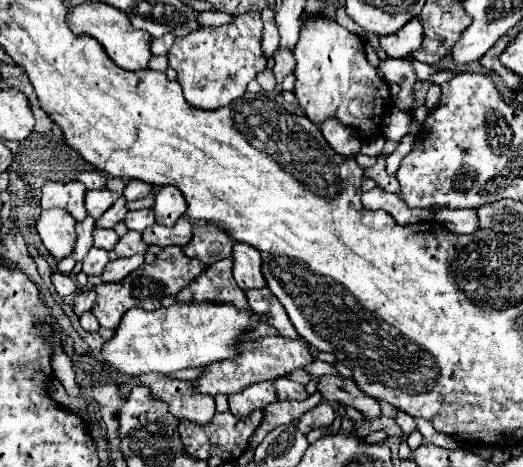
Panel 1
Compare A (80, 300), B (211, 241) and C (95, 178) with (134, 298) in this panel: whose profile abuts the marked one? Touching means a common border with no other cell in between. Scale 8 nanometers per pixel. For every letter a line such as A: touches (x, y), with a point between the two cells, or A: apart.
A: touches (95, 299)
B: touches (193, 258)
C: apart

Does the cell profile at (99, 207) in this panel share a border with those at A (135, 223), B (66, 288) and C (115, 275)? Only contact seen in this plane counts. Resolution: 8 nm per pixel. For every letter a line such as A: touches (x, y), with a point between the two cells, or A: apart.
A: apart
B: apart
C: apart

